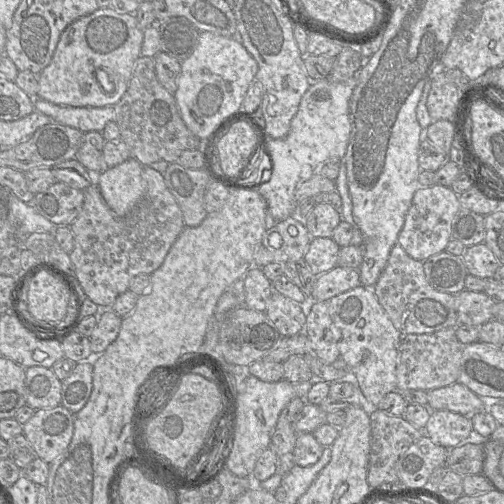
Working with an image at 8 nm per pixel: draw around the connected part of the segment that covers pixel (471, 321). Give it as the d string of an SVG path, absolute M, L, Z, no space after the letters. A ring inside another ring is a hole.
M463 290L456 295L456 309L459 324L480 327L494 319L494 302L485 292Z

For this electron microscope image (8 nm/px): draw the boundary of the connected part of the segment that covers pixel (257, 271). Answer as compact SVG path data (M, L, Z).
M251 268L240 279L244 280L244 304L265 312L273 294L273 283L265 276L262 268Z

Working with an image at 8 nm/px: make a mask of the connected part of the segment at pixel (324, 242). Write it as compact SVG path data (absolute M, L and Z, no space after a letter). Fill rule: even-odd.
M332 237L312 238L304 260L312 273L320 276L338 265L340 249Z

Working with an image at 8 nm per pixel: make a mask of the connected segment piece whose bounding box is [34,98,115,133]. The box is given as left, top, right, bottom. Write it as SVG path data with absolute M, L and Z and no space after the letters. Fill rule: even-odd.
M35 98L34 107L36 111L49 116L55 122L76 128L83 133L102 132L108 122L115 121L113 106L73 107L57 105L44 99Z

